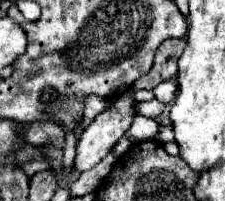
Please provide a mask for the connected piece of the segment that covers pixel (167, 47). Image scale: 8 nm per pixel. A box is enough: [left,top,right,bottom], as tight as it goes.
[133,39,185,89]

